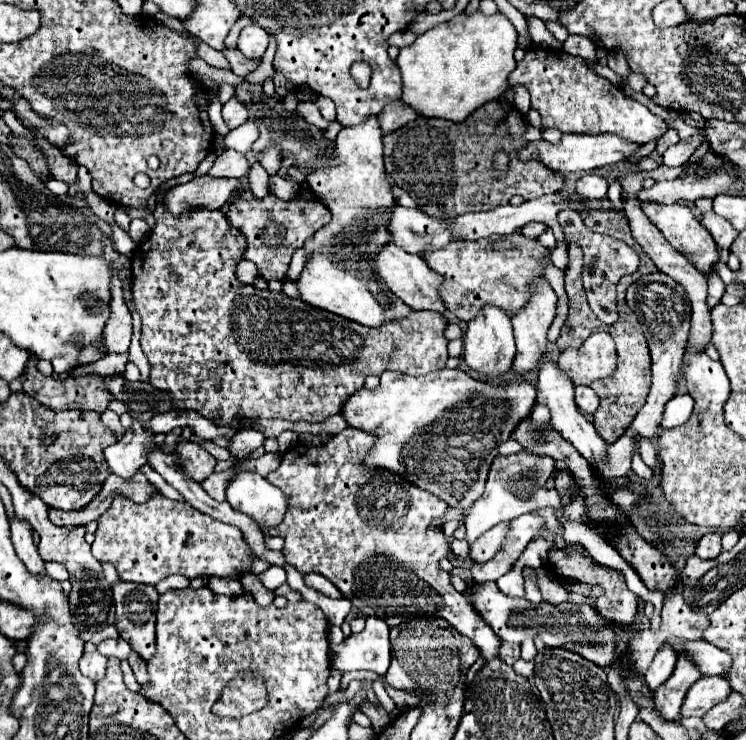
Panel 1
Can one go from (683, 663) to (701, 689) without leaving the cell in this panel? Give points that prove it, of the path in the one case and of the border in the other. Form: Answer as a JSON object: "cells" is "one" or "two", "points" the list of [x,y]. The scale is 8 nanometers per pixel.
{"cells":"two","points":[[679,719],[680,708],[682,707],[684,698],[686,697],[689,687],[692,686],[692,684],[696,682],[696,680],[699,680],[703,675]]}

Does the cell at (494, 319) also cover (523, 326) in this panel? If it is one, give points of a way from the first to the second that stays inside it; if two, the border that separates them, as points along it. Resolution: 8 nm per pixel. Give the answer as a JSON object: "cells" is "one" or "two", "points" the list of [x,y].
{"cells":"two","points":[[511,315],[511,323],[513,326],[513,333],[515,336],[515,345],[517,348],[513,367]]}

